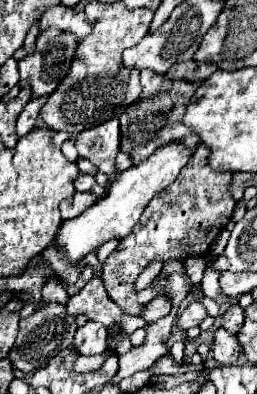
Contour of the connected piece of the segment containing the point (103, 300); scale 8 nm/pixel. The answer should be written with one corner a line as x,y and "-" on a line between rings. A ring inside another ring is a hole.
93,275
93,279
73,297
69,297
69,301
65,303
69,315
79,317
85,315
89,321
99,321
105,327
111,327
115,321
119,321
125,313
115,307
115,303
109,299
103,281

